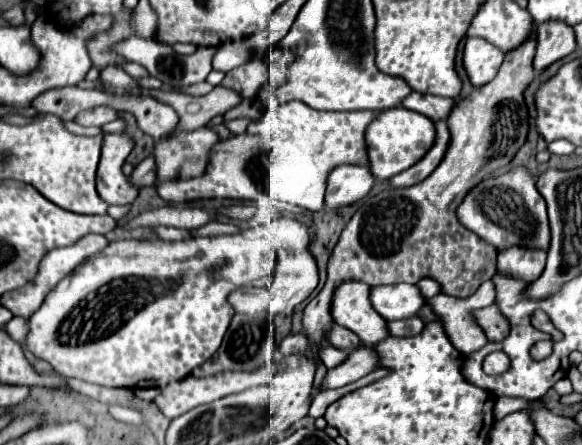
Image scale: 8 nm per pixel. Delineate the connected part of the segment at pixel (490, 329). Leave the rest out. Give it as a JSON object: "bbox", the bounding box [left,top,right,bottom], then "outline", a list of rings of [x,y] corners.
{"bbox":[474,306,510,342],"outline":[[[490,306],[490,308],[482,308],[474,312],[478,324],[484,328],[486,336],[490,342],[500,342],[508,336],[510,332],[510,320],[500,312],[498,306]]]}

